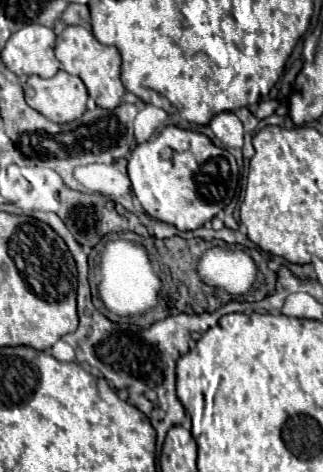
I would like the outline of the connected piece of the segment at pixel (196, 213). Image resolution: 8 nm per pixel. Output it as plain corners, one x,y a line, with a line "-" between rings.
167,126
157,138
139,144
127,164
133,192
141,208
177,230
195,230
217,216
237,190
237,162
205,134

